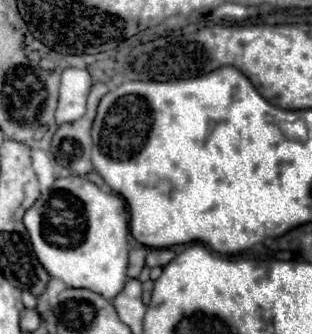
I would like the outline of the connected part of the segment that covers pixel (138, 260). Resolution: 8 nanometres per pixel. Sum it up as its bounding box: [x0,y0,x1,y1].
[128,249,146,277]

